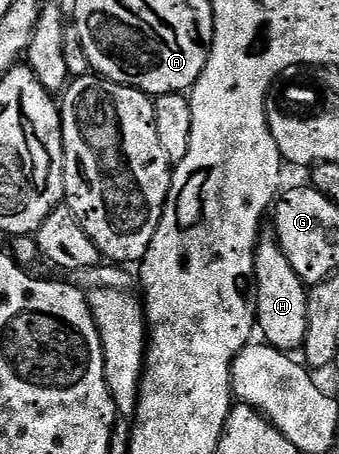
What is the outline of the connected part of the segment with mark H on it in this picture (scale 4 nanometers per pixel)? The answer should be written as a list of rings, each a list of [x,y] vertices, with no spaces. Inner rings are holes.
[[[275,240],[261,241],[256,248],[256,321],[258,323],[259,333],[264,333],[263,341],[270,346],[277,346],[278,349],[285,352],[296,352],[303,347],[304,341],[306,340],[306,316],[308,315],[308,290],[305,287],[303,280],[298,276],[298,272],[294,272],[294,268],[290,268],[290,260],[286,260],[286,256],[280,243]]]

